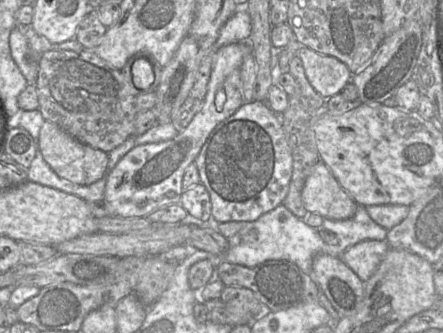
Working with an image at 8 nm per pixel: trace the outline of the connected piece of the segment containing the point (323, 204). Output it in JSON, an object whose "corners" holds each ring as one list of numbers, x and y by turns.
{"corners":[[322,161,307,177,301,198,309,213,332,220,352,218,359,206]]}

